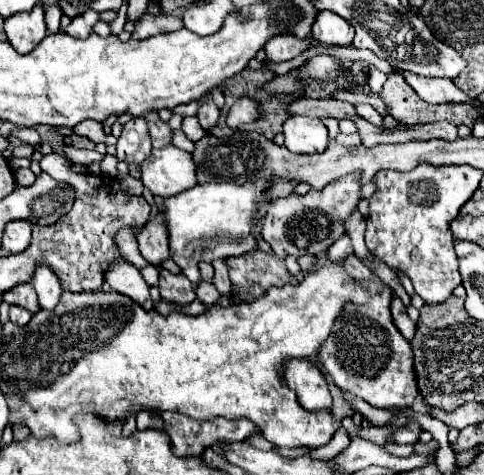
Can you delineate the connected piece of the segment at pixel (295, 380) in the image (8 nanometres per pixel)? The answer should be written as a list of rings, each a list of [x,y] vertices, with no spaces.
[[[306,359],[286,361],[286,383],[306,411],[330,411],[332,395],[320,369]]]

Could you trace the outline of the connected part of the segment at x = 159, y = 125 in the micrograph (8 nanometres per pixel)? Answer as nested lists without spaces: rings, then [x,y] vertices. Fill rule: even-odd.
[[[148,113],[146,121],[150,125],[150,137],[152,137],[152,145],[158,147],[166,147],[172,143],[172,129],[168,127],[168,123],[164,123],[158,113]]]

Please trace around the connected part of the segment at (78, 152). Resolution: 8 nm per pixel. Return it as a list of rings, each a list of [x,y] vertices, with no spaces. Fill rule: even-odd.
[[[64,145],[64,157],[68,157],[74,163],[90,165],[90,163],[100,163],[104,155],[95,150],[74,149],[70,145]]]

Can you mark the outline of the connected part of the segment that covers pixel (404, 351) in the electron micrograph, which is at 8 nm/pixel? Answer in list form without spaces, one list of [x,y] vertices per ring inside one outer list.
[[[362,281],[362,285],[370,291],[370,301],[364,305],[346,305],[330,337],[322,343],[318,357],[342,391],[350,391],[380,409],[410,407],[418,395],[414,357],[410,343],[398,333],[390,317],[392,289],[380,281]]]

